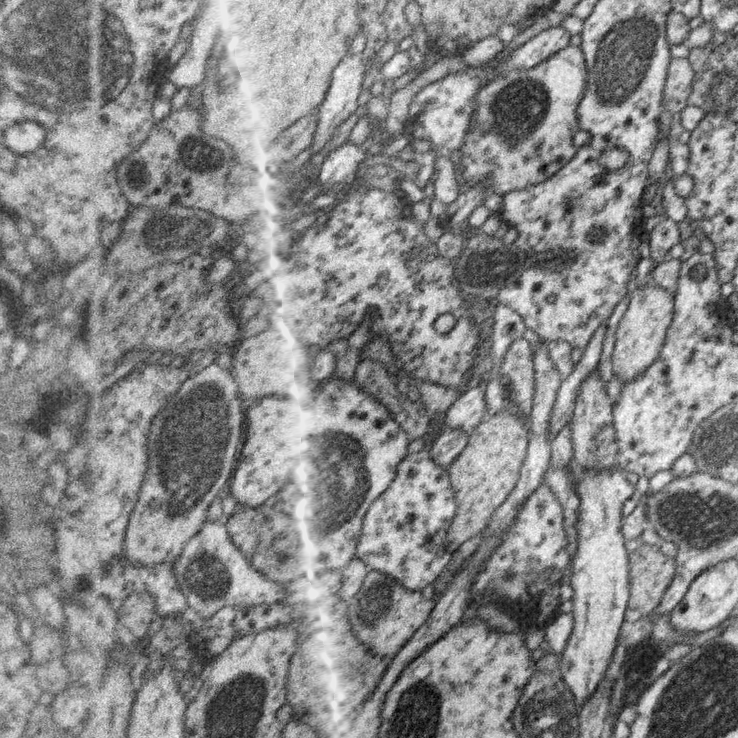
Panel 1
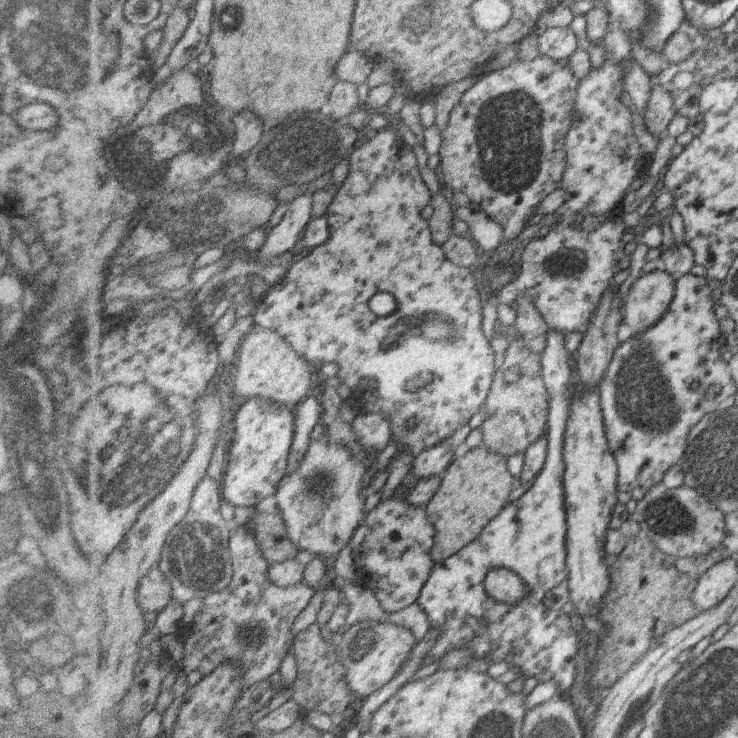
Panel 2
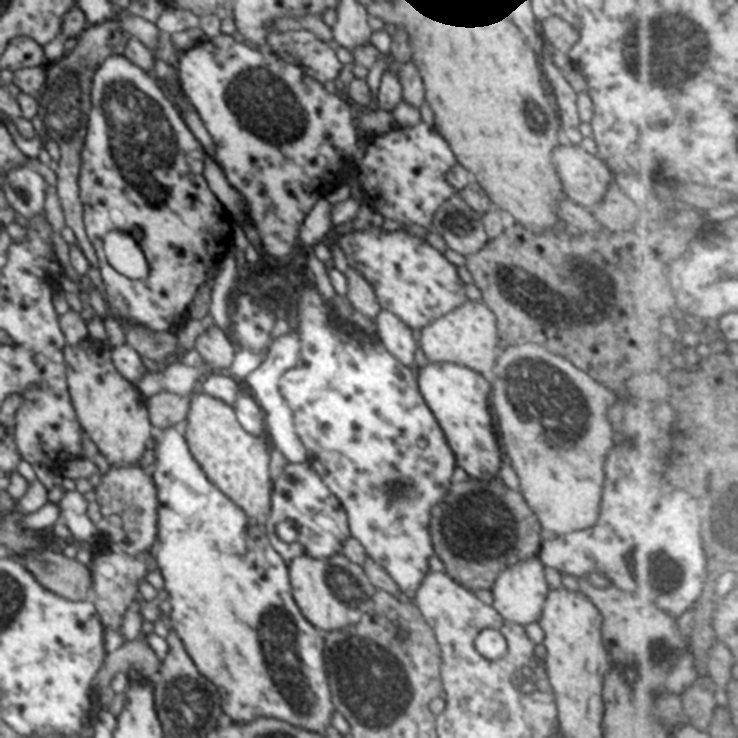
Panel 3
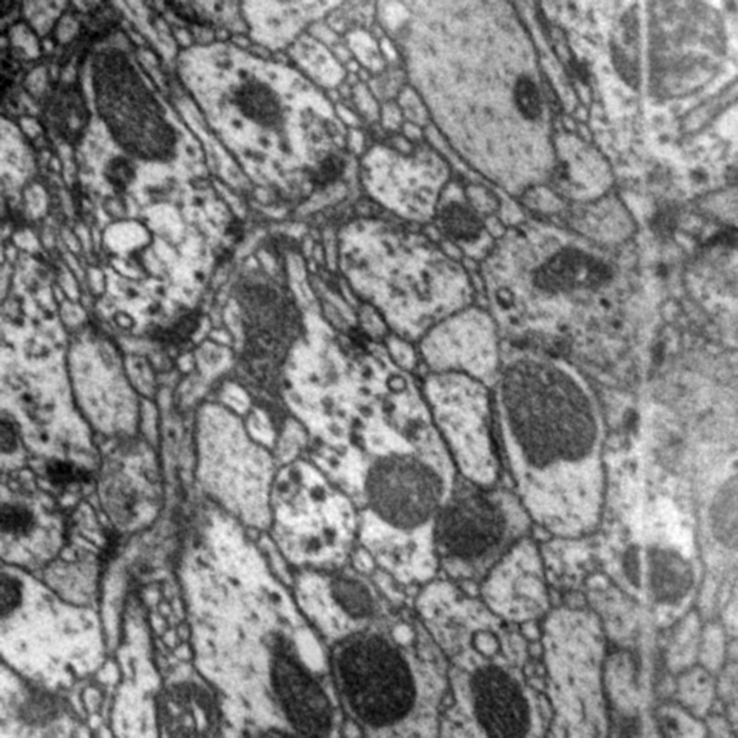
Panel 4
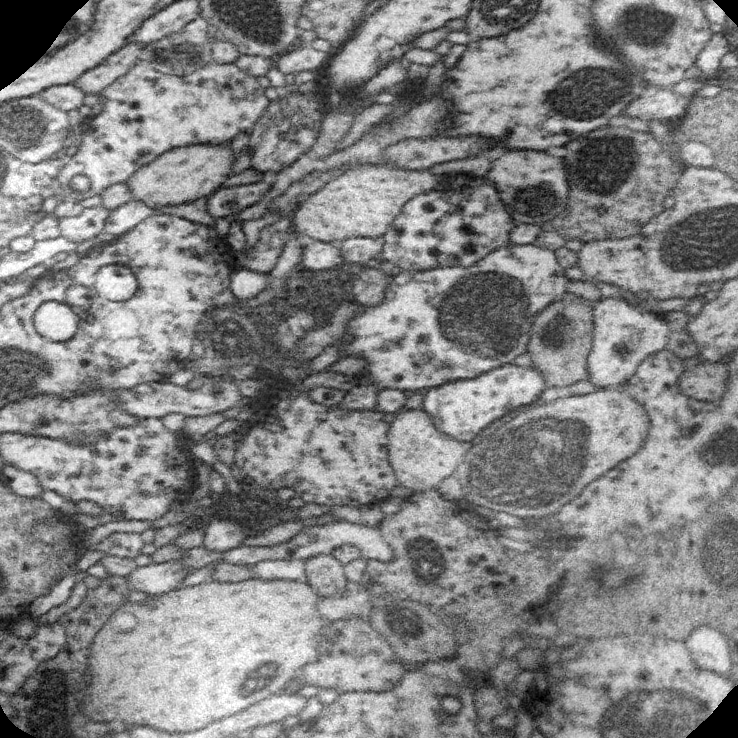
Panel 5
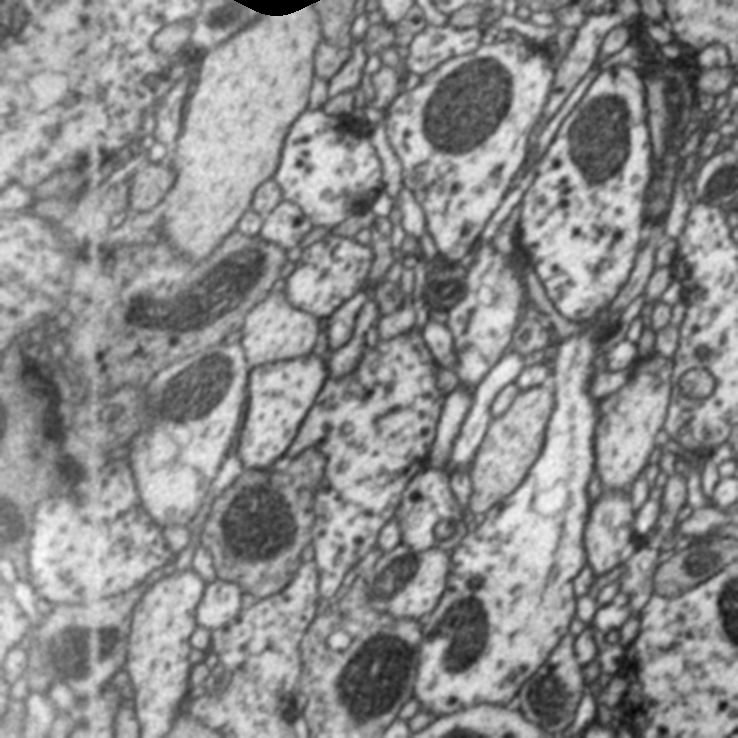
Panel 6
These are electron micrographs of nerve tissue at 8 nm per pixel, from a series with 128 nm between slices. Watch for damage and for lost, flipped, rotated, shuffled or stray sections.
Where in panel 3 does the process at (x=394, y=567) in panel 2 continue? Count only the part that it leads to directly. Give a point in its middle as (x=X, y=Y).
(x=296, y=494)

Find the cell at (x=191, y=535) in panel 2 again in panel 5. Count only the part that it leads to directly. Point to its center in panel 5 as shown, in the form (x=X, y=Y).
(x=622, y=333)

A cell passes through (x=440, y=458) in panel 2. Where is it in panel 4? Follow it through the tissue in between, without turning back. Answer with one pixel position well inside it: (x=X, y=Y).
(x=234, y=396)

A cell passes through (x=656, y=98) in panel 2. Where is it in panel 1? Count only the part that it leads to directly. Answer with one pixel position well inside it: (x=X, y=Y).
(x=678, y=86)

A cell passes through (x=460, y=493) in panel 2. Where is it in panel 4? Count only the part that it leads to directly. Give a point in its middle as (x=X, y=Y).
(x=233, y=472)

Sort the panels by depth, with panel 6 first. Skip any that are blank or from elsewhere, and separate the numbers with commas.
6, 3, 4, 5, 1, 2

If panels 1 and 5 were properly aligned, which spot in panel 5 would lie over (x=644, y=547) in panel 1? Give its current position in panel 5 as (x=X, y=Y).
(x=320, y=38)

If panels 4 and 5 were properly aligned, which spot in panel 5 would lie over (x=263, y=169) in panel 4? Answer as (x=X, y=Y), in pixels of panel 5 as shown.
(x=151, y=427)

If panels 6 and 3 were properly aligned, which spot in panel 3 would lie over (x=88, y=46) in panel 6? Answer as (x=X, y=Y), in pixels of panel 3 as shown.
(x=649, y=46)

